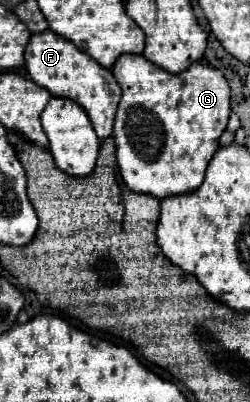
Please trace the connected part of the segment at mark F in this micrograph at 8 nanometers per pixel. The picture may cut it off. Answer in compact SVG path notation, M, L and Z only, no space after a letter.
M51 30L31 36L31 40L25 48L25 68L31 76L31 80L35 84L47 88L51 92L51 96L71 98L81 108L85 108L99 138L111 136L113 114L117 110L117 102L121 100L121 88L117 86L109 68L103 68L89 54L81 52L73 42L69 42L67 38L51 32Z

